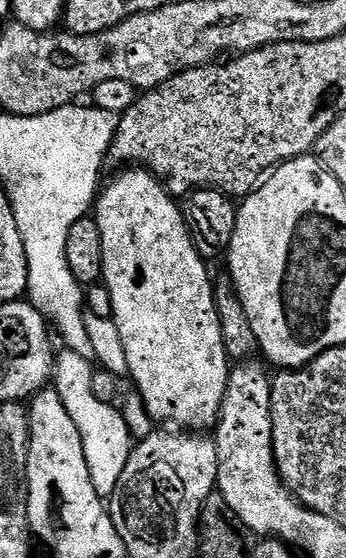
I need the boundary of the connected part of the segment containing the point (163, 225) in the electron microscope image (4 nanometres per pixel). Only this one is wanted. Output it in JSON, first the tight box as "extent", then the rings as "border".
{"extent":[93,169,232,429],"border":[[[127,169],[124,175],[119,175],[115,180],[112,181],[111,184],[104,186],[102,188],[101,194],[97,199],[97,206],[93,211],[93,218],[97,220],[99,223],[99,228],[101,229],[101,245],[103,246],[103,277],[102,282],[109,289],[109,293],[113,297],[113,318],[115,324],[117,325],[117,333],[121,333],[121,345],[125,345],[125,361],[129,361],[129,369],[127,370],[127,375],[129,379],[132,379],[134,390],[138,391],[139,396],[143,398],[143,404],[145,405],[145,409],[148,413],[151,414],[152,420],[161,422],[163,425],[171,425],[167,423],[180,423],[180,428],[183,429],[203,429],[199,427],[208,427],[208,429],[214,428],[216,424],[219,422],[219,410],[221,409],[221,405],[223,404],[223,398],[225,397],[225,389],[227,388],[227,378],[231,375],[232,364],[229,362],[227,358],[227,354],[225,353],[225,341],[221,341],[221,321],[217,321],[217,305],[215,304],[215,289],[213,286],[212,276],[207,276],[207,267],[208,264],[204,259],[197,253],[197,249],[193,245],[193,241],[191,240],[191,235],[187,231],[187,226],[185,225],[185,221],[183,220],[183,213],[180,207],[180,204],[176,202],[174,198],[169,194],[166,187],[163,186],[162,183],[159,182],[158,179],[155,178],[154,175],[151,174],[150,171],[146,169]]]}

